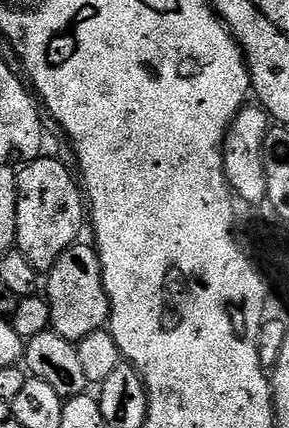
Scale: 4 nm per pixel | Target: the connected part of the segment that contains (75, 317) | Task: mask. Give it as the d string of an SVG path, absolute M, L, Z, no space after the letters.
M77 244L58 256L46 274L46 297L52 313L51 329L58 336L78 344L90 336L90 332L105 329L110 318L110 307L102 280L100 256L91 245Z

